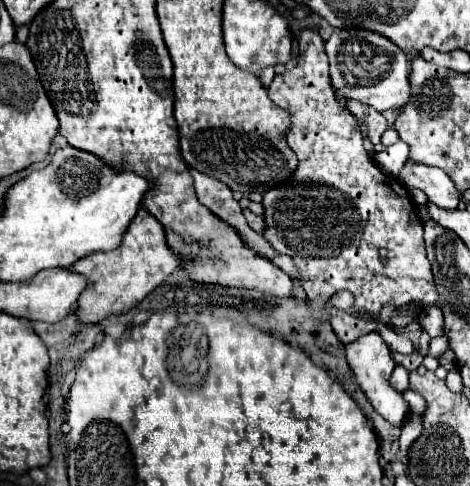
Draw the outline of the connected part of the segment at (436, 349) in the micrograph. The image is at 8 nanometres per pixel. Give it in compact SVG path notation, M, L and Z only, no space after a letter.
M438 336L438 338L432 338L432 342L428 346L428 354L438 360L448 348L450 348L450 342L446 340L446 336Z

